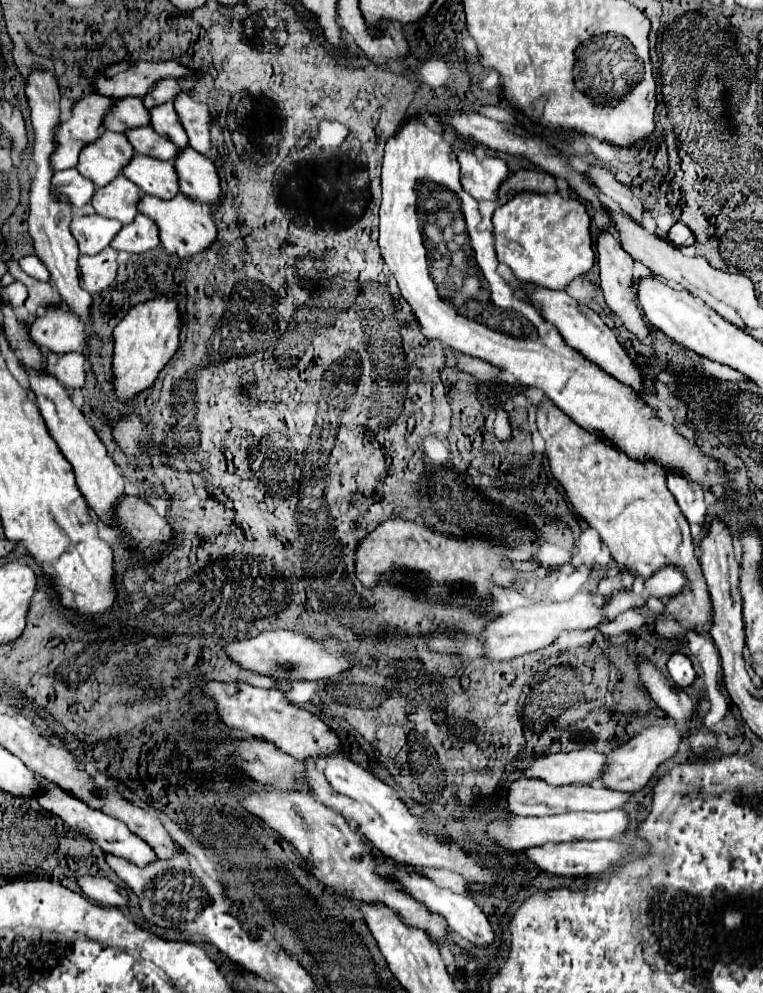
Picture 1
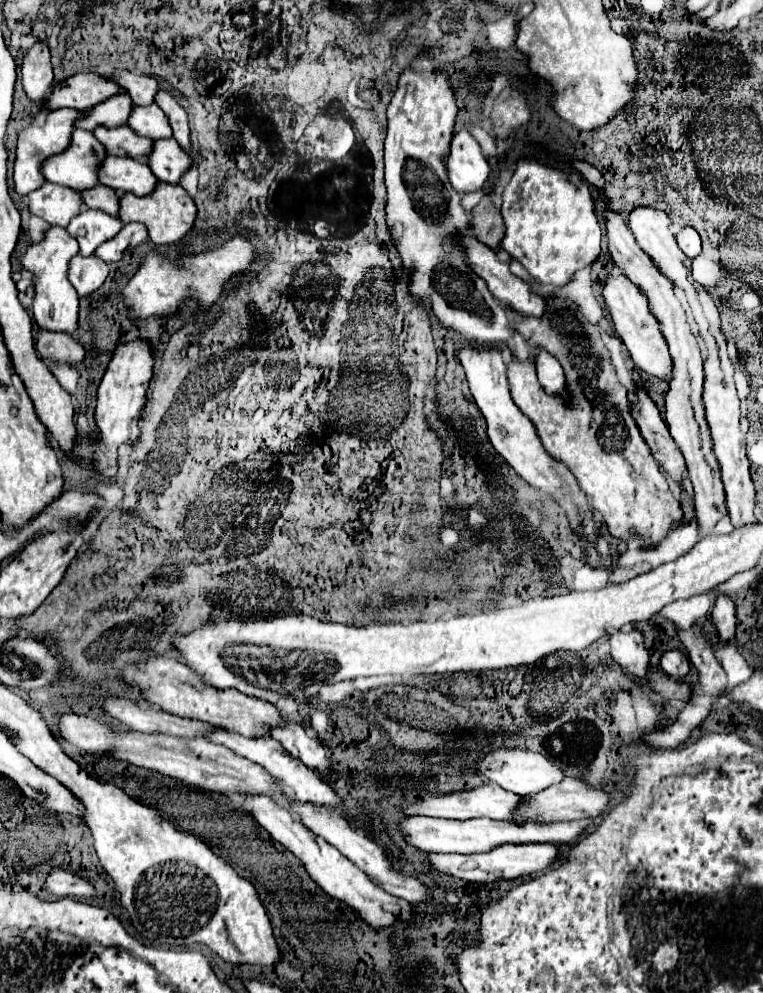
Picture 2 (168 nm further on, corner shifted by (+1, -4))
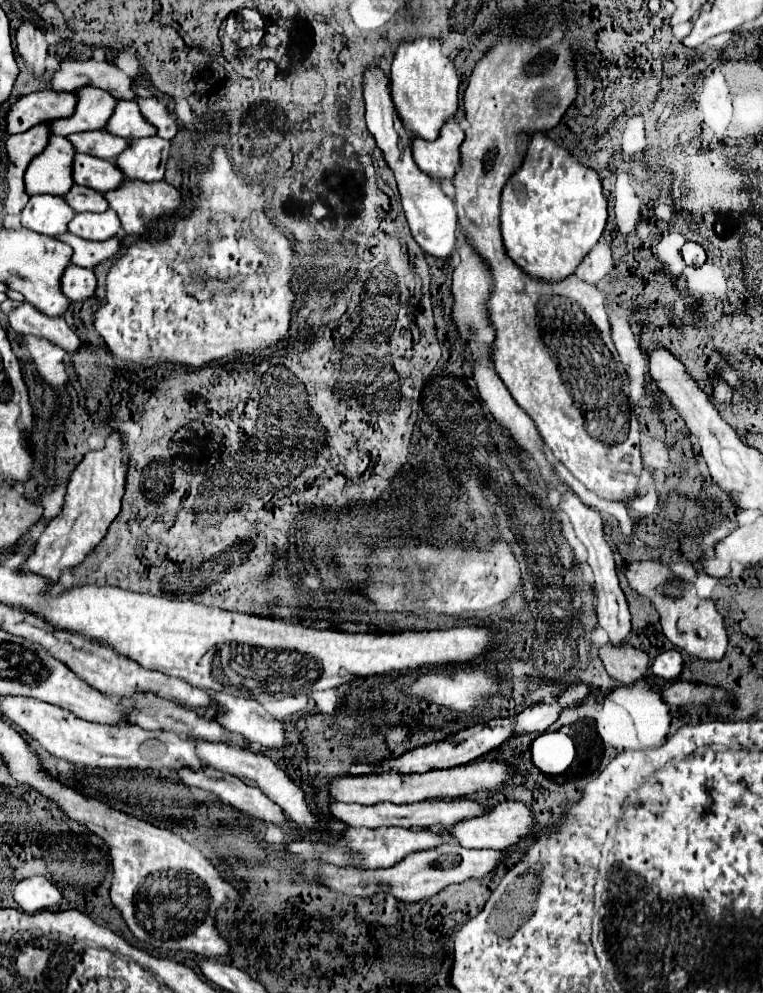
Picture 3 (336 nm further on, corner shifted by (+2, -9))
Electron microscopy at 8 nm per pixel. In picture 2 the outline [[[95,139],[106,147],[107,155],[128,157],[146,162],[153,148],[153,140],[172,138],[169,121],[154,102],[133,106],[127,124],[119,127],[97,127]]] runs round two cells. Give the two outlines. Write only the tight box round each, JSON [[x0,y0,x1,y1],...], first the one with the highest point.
[[127,102,172,139],[93,124,153,162]]

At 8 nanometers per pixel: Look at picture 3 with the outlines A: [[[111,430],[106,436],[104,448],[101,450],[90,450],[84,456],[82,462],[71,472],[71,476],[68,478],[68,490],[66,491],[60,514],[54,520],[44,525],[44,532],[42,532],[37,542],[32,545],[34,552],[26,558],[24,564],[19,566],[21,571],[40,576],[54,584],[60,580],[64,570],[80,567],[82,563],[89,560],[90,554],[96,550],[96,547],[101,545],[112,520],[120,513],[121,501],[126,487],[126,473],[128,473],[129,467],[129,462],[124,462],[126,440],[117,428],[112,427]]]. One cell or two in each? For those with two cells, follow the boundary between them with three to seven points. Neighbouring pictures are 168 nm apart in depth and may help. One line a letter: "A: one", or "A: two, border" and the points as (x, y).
A: one

